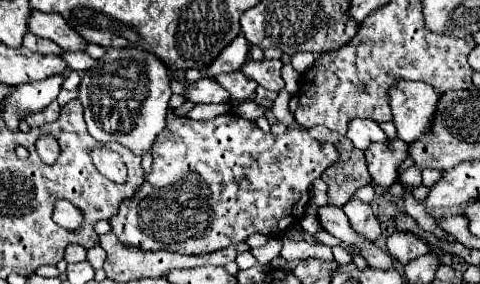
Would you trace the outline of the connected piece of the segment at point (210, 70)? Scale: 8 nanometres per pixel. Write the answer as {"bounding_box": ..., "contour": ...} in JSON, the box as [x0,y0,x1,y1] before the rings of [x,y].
{"bounding_box":[203,36,249,78],"contour":[[[239,36],[235,38],[235,42],[231,42],[231,46],[227,46],[227,50],[223,50],[223,54],[219,54],[219,58],[215,58],[215,62],[211,62],[211,66],[207,66],[203,74],[207,78],[213,78],[221,72],[235,72],[243,66],[247,56],[249,56],[249,42],[243,36]]]}

